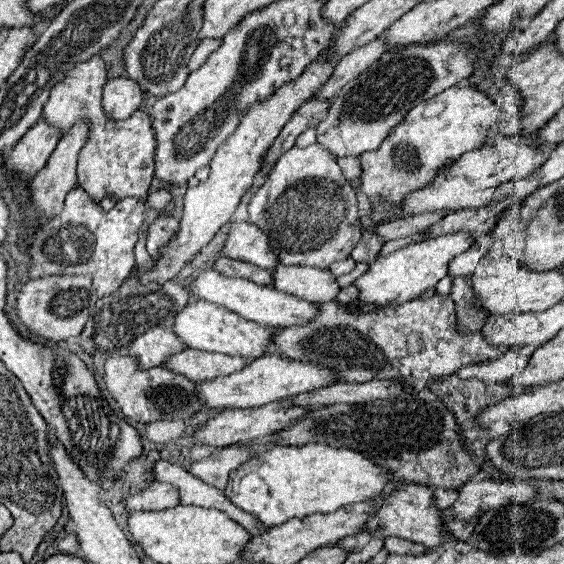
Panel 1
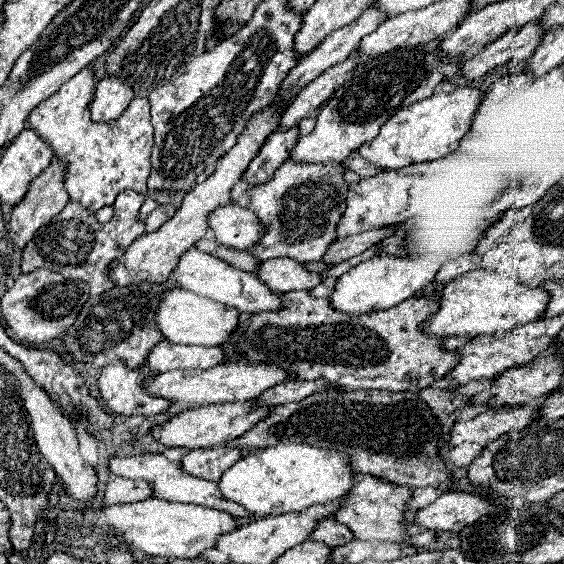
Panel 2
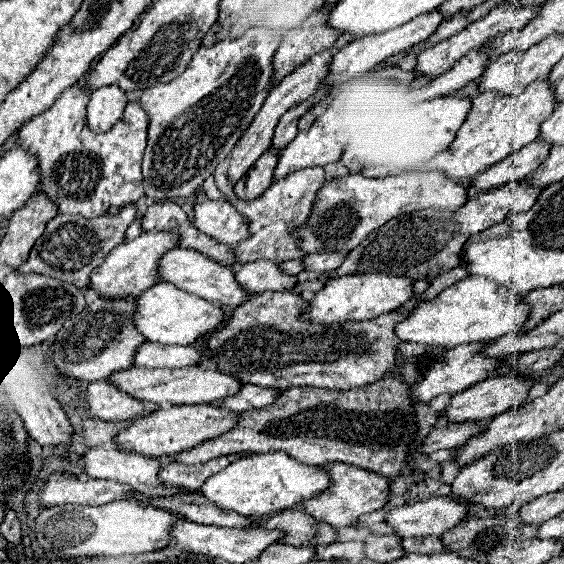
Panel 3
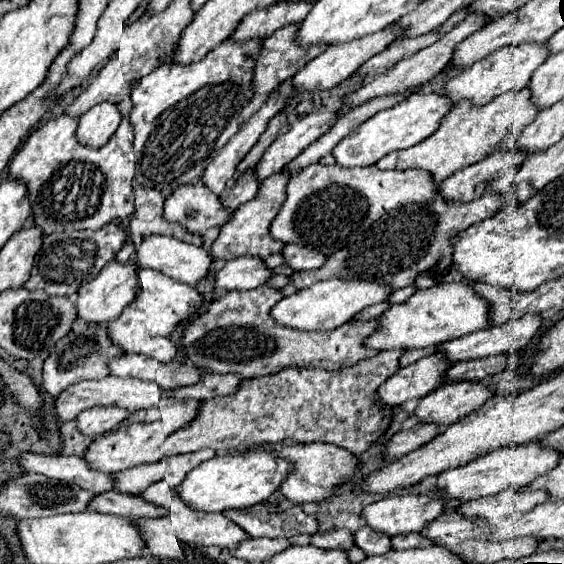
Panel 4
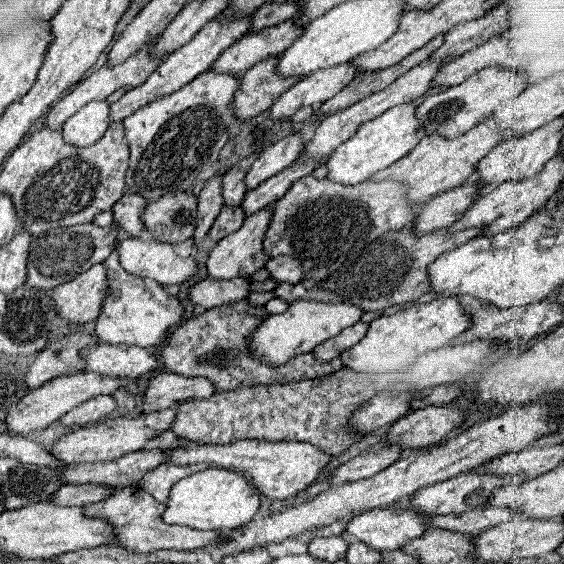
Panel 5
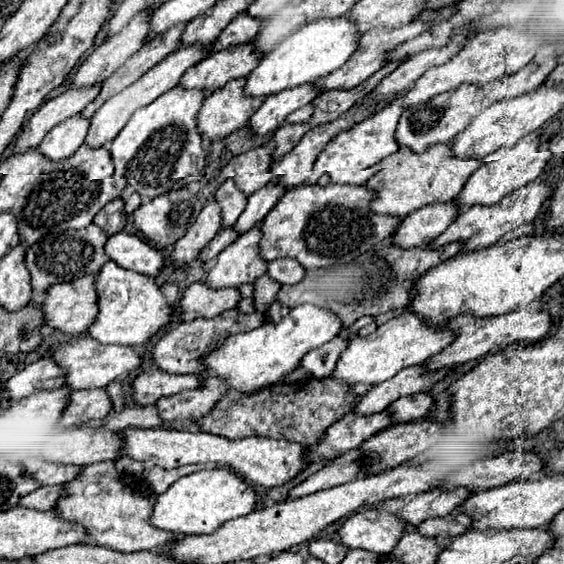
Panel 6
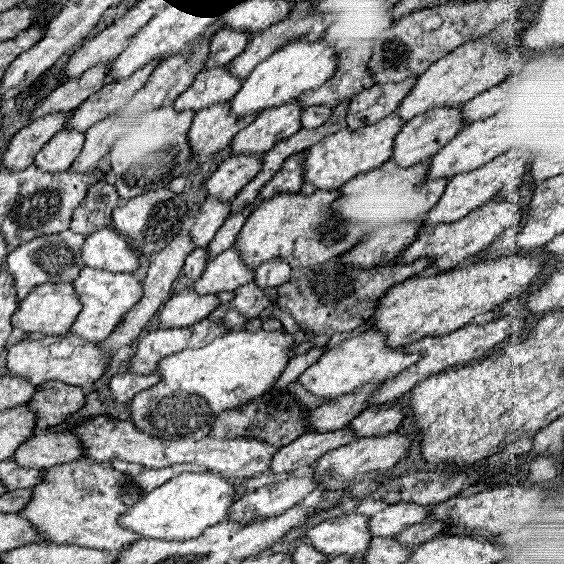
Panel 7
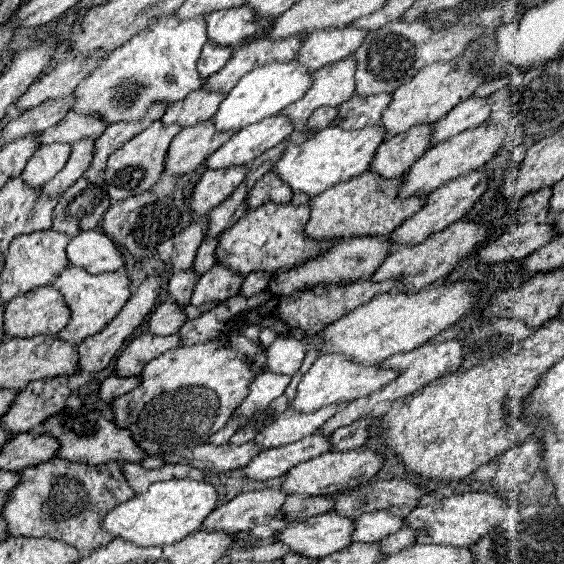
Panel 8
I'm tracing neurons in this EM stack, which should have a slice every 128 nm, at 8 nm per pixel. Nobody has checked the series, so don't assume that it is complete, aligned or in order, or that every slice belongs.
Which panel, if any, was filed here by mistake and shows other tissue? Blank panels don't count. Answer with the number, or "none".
none

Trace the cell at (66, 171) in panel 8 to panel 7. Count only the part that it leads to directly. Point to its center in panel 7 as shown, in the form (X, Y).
(103, 136)

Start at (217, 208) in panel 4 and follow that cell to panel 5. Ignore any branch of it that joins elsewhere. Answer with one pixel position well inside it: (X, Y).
(172, 218)

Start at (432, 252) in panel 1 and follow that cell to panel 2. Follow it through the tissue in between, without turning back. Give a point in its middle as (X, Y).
(376, 285)

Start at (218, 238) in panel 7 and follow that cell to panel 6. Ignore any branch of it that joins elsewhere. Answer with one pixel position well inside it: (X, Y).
(259, 203)

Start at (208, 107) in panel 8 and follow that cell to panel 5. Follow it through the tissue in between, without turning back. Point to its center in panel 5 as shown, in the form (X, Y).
(253, 48)

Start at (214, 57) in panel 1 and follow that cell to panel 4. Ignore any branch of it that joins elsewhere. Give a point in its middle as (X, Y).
(181, 116)

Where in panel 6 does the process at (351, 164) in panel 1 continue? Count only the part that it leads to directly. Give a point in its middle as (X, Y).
(420, 179)

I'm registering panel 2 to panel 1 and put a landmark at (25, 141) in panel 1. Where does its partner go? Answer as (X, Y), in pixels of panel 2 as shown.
(27, 135)

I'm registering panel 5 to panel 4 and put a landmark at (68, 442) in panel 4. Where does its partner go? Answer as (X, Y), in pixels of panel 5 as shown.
(67, 432)

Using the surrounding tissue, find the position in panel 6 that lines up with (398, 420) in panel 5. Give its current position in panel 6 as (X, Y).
(405, 420)

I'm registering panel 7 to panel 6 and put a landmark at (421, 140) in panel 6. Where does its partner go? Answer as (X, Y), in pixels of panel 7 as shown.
(428, 140)

